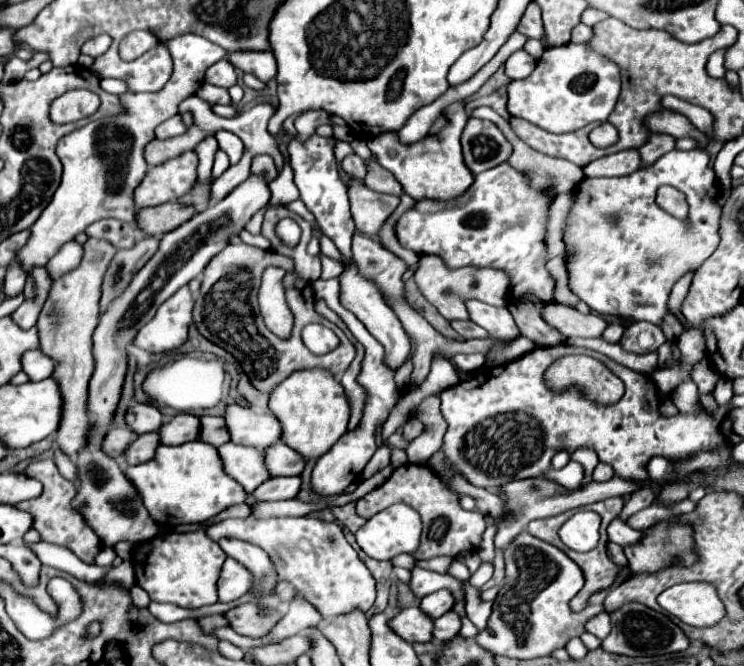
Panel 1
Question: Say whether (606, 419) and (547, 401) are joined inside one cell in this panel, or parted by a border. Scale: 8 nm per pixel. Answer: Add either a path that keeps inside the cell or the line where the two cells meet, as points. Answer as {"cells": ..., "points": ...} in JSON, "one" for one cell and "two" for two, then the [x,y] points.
{"cells":"one","points":[[558,403],[546,405]]}

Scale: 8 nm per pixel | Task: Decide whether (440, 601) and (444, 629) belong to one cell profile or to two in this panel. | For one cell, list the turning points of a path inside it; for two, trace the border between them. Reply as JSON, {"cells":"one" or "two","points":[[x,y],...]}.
{"cells":"two","points":[[434,621],[437,618],[443,616],[443,614],[446,614],[447,612],[450,612],[453,609]]}

